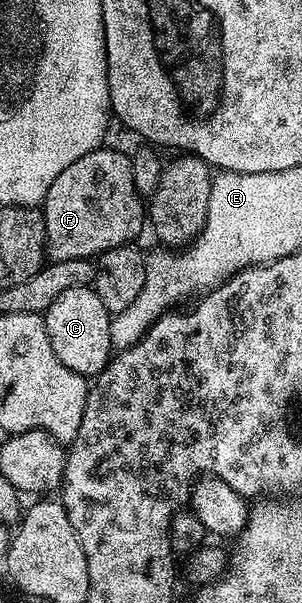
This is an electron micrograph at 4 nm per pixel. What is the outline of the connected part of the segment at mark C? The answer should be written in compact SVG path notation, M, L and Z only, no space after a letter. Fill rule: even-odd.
M94 287L70 288L63 294L57 294L54 302L42 313L42 317L53 354L65 366L69 366L69 370L85 378L94 378L103 371L113 352L112 317Z

